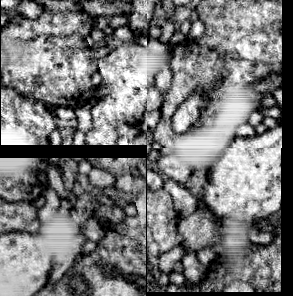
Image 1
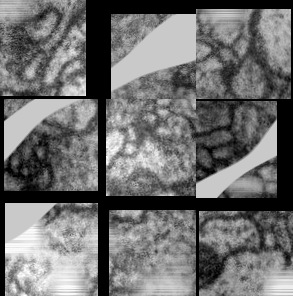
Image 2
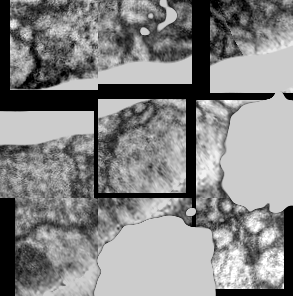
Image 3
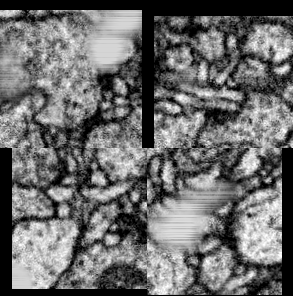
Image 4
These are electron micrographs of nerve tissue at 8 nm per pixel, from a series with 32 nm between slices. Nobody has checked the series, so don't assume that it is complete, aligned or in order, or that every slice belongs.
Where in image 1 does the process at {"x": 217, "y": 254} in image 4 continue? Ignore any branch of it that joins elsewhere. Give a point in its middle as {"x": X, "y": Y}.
{"x": 201, "y": 230}

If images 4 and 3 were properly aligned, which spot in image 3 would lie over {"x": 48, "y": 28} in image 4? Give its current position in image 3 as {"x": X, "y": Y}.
{"x": 77, "y": 4}

